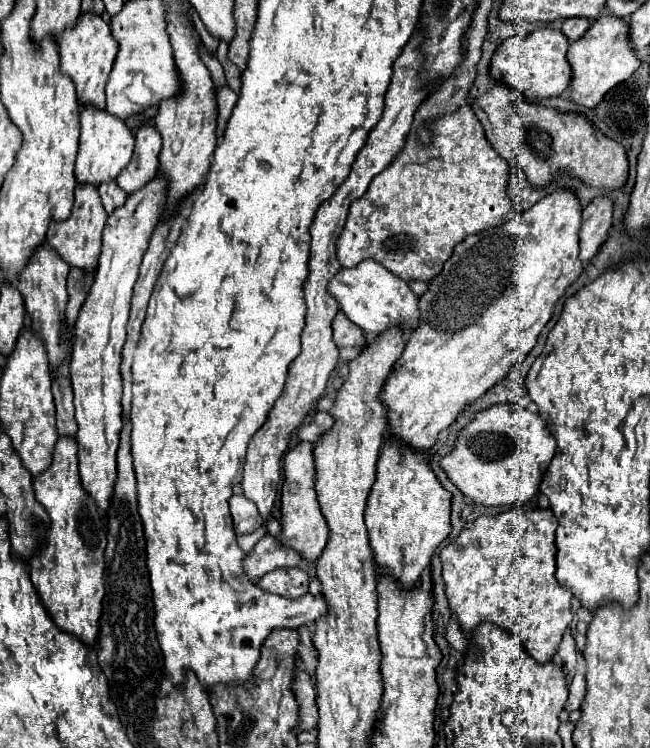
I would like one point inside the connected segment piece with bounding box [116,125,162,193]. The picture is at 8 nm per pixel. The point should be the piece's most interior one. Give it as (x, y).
(144, 164)

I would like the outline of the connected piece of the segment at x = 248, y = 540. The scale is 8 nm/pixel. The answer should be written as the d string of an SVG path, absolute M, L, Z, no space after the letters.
M262 525L258 531L254 531L252 535L242 535L242 537L238 537L238 545L240 545L240 549L242 551L246 551L246 553L250 553L250 549L256 545L256 541L258 539L262 539L266 535L266 527Z

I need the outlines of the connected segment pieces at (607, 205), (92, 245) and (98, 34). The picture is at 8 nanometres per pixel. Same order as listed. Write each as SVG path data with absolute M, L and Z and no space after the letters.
M598 197L584 207L580 229L580 261L590 261L598 253L600 245L608 239L612 227L614 205L608 197Z
M78 185L76 187L76 201L70 211L70 217L64 221L50 221L50 227L46 233L46 243L52 245L52 249L56 249L58 253L62 253L60 257L68 265L80 267L84 271L92 271L92 269L96 269L96 263L100 257L102 229L104 229L106 219L108 219L108 215L102 207L102 199L100 199L98 189L94 189L94 185Z
M82 13L74 25L74 29L66 29L62 37L58 37L60 47L60 69L62 73L70 75L70 79L76 83L76 93L80 105L94 105L98 109L104 109L104 87L112 69L112 63L118 55L118 41L110 33L110 25L94 13Z

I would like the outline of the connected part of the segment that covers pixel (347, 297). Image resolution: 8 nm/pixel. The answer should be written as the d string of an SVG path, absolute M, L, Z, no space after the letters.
M370 259L352 269L340 269L340 273L336 273L334 279L328 283L328 295L338 301L340 309L352 323L356 323L364 333L372 335L378 335L392 325L414 329L420 317L418 295L410 291L408 283Z

